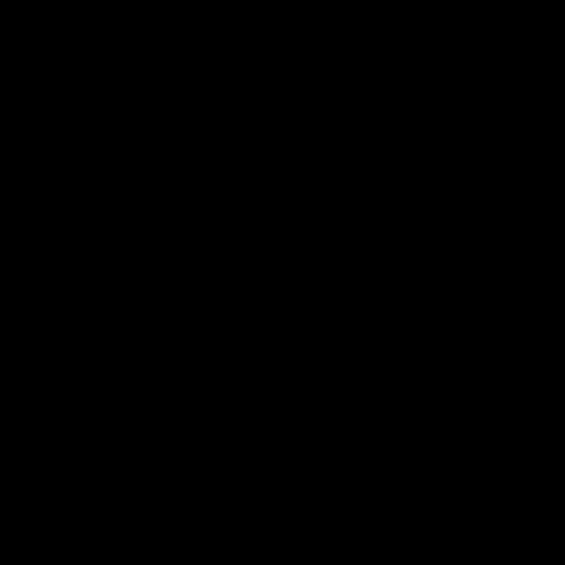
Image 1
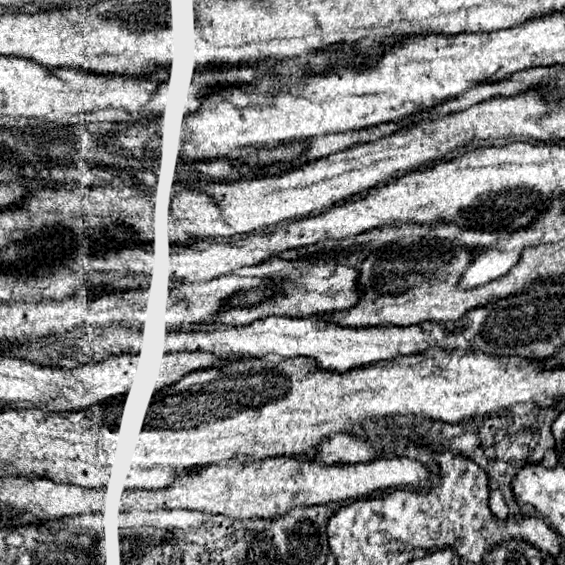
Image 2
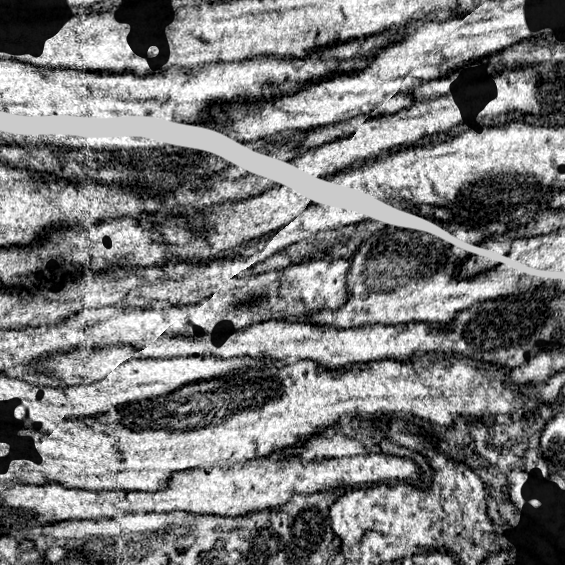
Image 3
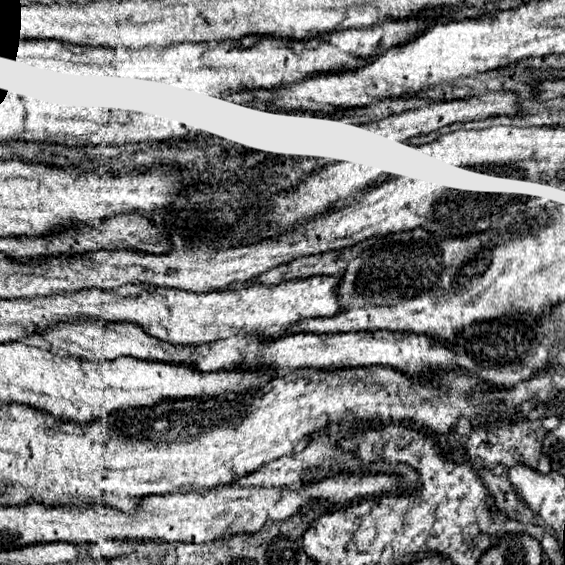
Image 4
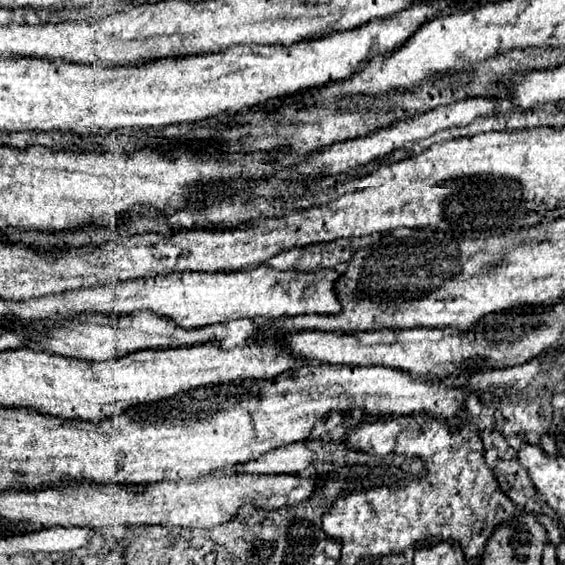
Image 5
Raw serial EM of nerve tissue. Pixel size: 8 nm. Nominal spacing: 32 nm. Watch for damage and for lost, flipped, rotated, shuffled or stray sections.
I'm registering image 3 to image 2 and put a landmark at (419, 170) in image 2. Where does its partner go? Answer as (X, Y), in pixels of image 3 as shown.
(422, 146)

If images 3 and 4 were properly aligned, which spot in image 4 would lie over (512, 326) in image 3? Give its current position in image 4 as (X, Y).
(511, 346)

